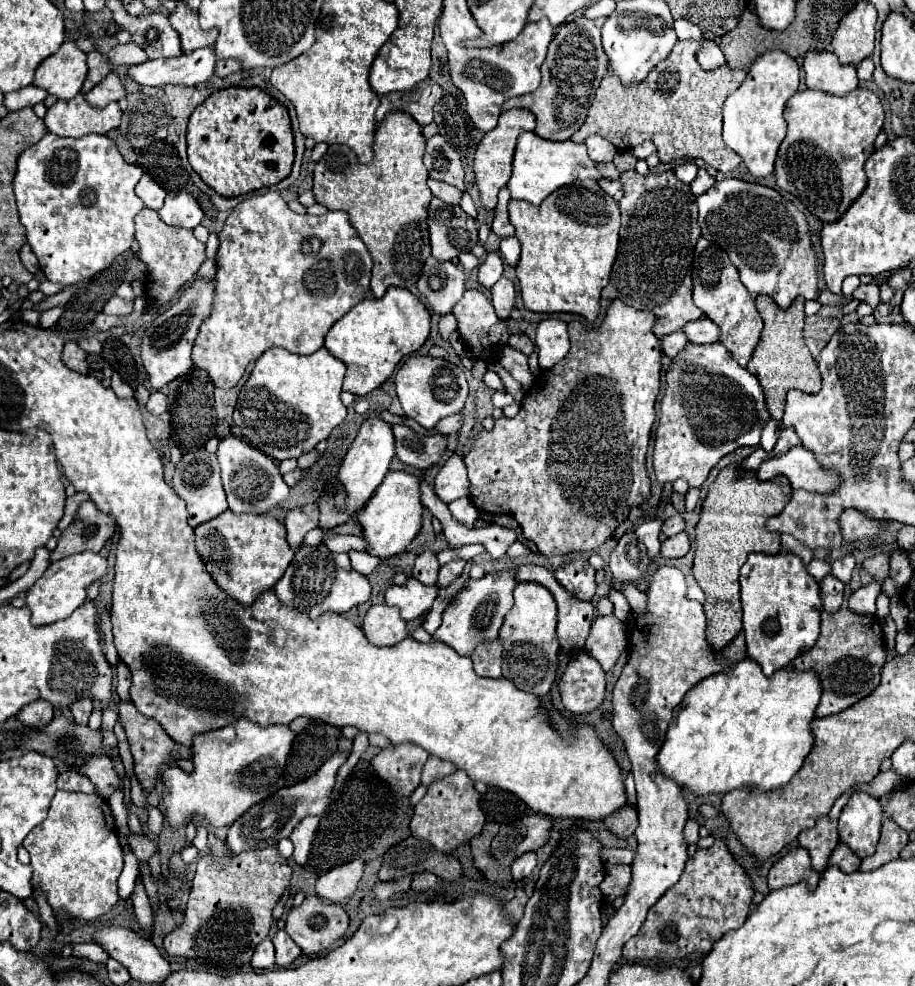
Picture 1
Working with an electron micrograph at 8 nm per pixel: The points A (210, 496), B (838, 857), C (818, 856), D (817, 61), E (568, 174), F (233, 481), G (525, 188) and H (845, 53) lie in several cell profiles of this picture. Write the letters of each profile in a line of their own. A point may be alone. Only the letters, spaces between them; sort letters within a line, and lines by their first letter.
A
B
C
D
E G
F
H

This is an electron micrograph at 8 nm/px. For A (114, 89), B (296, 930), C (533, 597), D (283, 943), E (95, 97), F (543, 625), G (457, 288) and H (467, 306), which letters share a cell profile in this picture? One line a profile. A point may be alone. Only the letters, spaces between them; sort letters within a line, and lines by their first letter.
A E
B
C F
D
G
H

